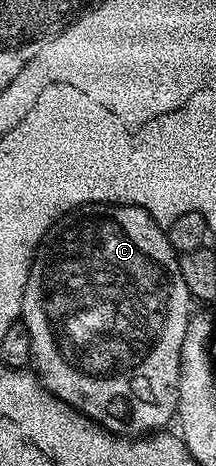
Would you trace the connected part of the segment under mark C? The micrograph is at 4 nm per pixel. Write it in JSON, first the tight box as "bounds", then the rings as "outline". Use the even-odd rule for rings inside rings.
{"bounds":[21,203,192,437],"outline":[[[92,203],[84,207],[79,207],[76,211],[69,211],[67,215],[57,219],[55,223],[46,232],[42,238],[42,244],[39,245],[38,251],[34,254],[34,264],[30,266],[30,276],[28,277],[28,285],[24,289],[24,297],[22,298],[22,314],[21,322],[28,325],[28,337],[32,337],[32,367],[39,379],[42,380],[42,386],[47,387],[57,399],[64,401],[68,405],[72,405],[76,410],[81,411],[94,423],[98,423],[101,427],[105,427],[107,431],[112,431],[116,435],[125,435],[127,437],[138,437],[143,433],[154,433],[159,429],[167,426],[166,422],[175,418],[178,410],[178,378],[180,377],[180,349],[184,345],[184,333],[190,324],[192,314],[192,300],[188,285],[184,285],[184,277],[180,273],[180,265],[178,264],[178,252],[172,249],[172,245],[168,241],[166,232],[155,219],[144,209],[133,207],[132,205],[120,205],[119,203]]]}

